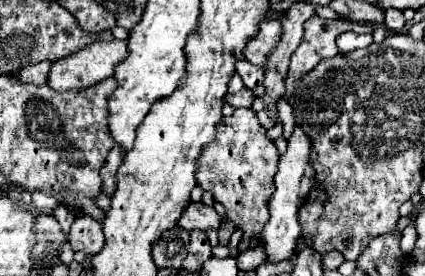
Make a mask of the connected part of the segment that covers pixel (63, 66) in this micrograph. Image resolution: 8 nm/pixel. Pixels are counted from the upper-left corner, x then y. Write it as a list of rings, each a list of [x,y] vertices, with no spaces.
[[[112,39],[112,41],[94,41],[82,47],[80,51],[66,55],[64,59],[58,59],[52,63],[52,69],[48,73],[48,85],[54,91],[72,91],[72,89],[82,89],[90,87],[94,83],[104,81],[106,77],[114,75],[116,63],[120,63],[128,55],[128,41]]]

